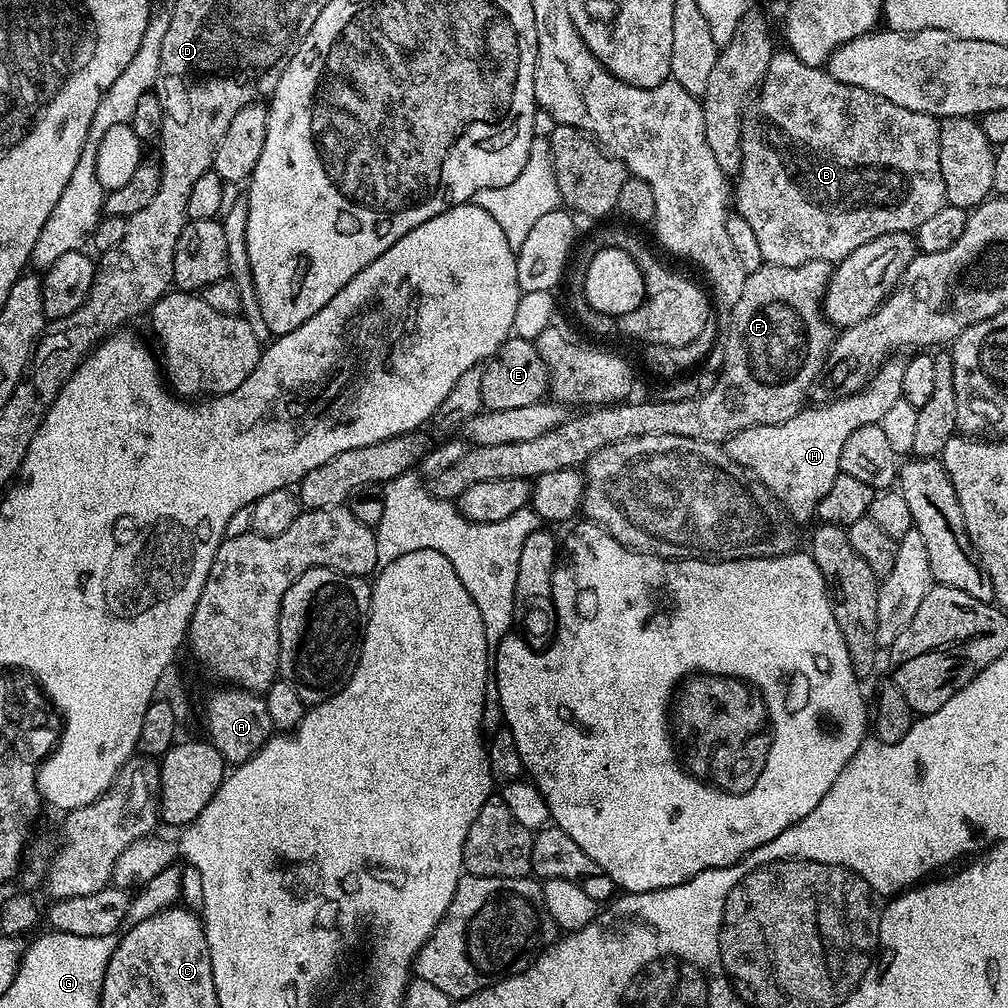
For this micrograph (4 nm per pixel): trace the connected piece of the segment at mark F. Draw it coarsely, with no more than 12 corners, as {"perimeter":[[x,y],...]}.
{"perimeter":[[763,263],[697,400],[585,411],[469,447],[428,491],[579,469],[620,440],[720,444],[786,422],[822,376],[833,265]]}

